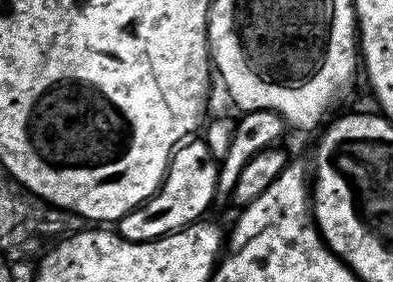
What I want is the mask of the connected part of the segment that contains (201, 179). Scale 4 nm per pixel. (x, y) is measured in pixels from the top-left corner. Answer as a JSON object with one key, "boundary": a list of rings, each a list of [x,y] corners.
{"boundary":[[[202,139],[194,140],[175,149],[159,191],[117,221],[119,235],[126,240],[155,240],[158,236],[180,231],[188,224],[194,224],[200,218],[206,217],[203,215],[206,214],[211,199],[217,196],[219,164],[206,142]]]}

